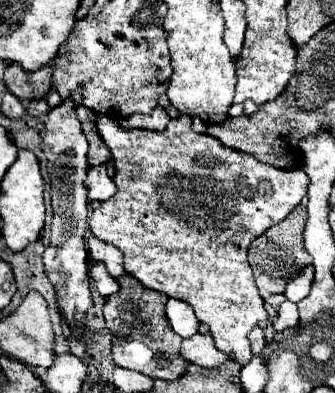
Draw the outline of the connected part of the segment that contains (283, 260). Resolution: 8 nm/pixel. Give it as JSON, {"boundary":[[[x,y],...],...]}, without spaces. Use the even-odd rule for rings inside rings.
{"boundary":[[[307,197],[281,223],[269,227],[261,237],[257,237],[251,243],[251,247],[249,247],[249,265],[253,269],[257,289],[259,289],[259,295],[263,299],[267,299],[275,293],[283,293],[287,283],[291,279],[295,279],[303,271],[305,265],[311,263],[311,257],[303,247],[305,221],[307,221]]]}

